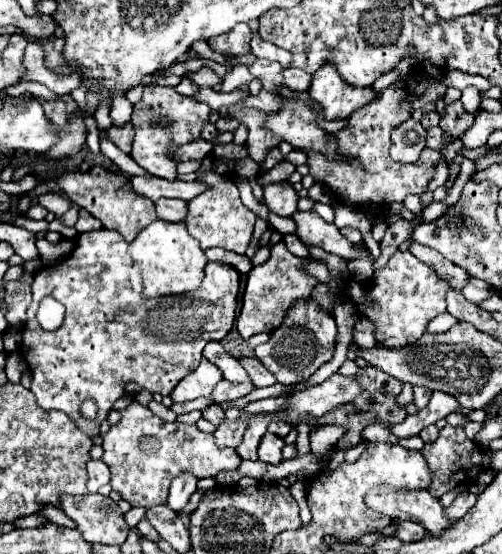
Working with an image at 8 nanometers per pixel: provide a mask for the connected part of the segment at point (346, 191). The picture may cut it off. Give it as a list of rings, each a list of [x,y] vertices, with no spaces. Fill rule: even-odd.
[[[390,86],[382,90],[380,98],[372,100],[368,106],[360,108],[358,112],[350,116],[348,120],[350,128],[336,134],[338,144],[340,144],[340,154],[346,160],[330,162],[320,152],[308,152],[308,166],[310,166],[310,174],[314,176],[314,180],[320,180],[324,186],[334,190],[338,200],[342,200],[346,206],[364,206],[364,204],[388,206],[392,202],[402,202],[408,194],[420,196],[428,188],[428,182],[432,180],[436,164],[440,160],[438,150],[424,148],[418,164],[396,164],[388,154],[392,128],[400,126],[406,118],[410,118],[410,102],[404,108],[400,108],[400,98],[404,94],[408,94],[408,90]],[[350,158],[358,160],[362,168],[352,166],[348,162]]]

